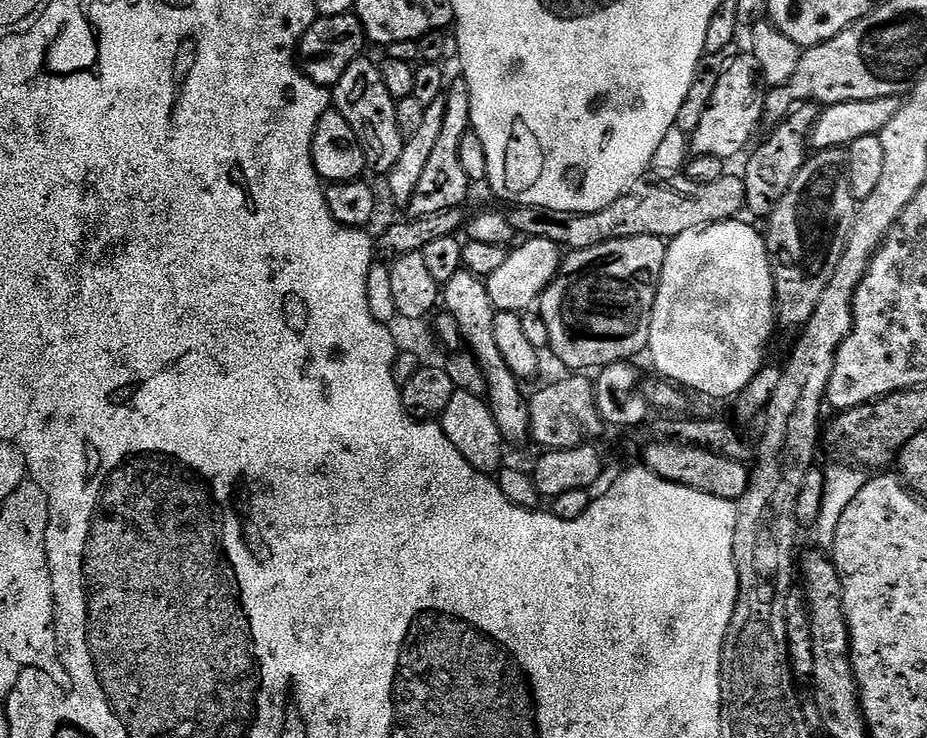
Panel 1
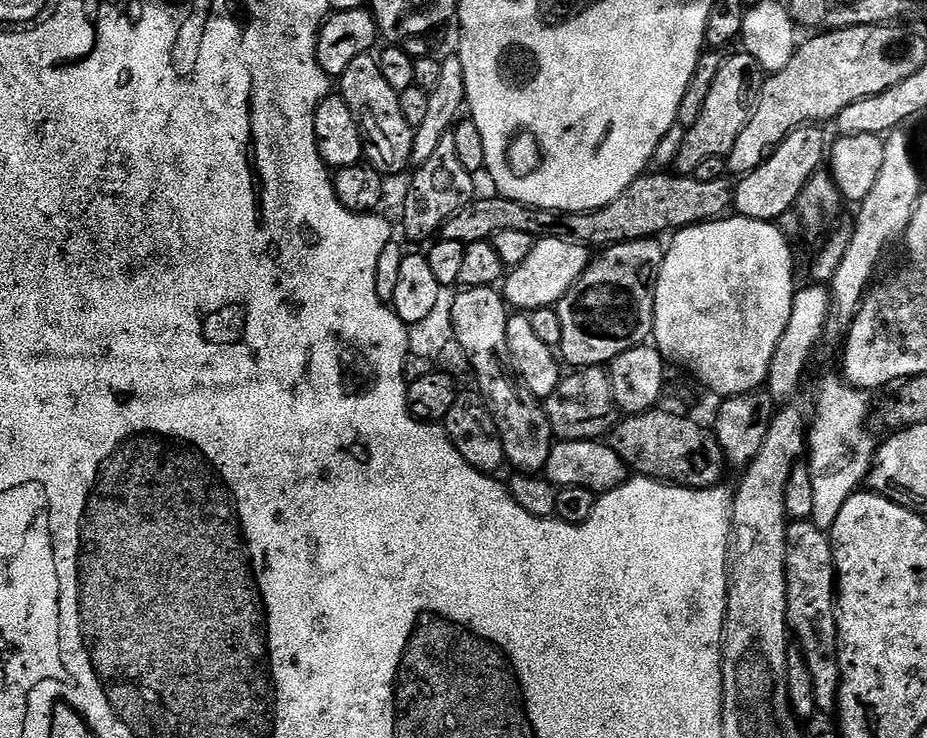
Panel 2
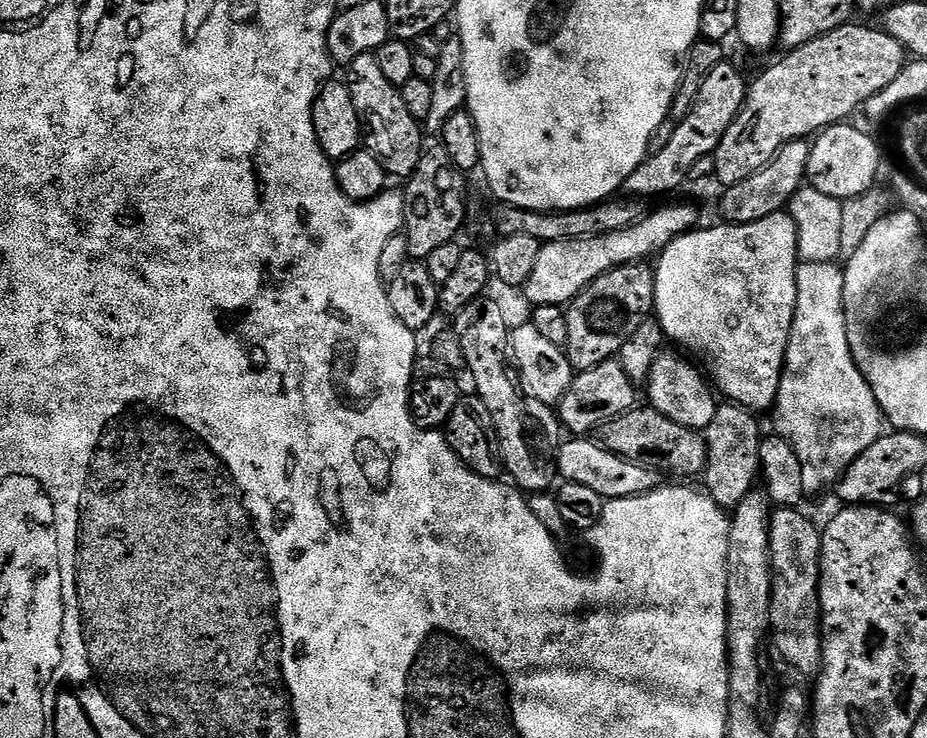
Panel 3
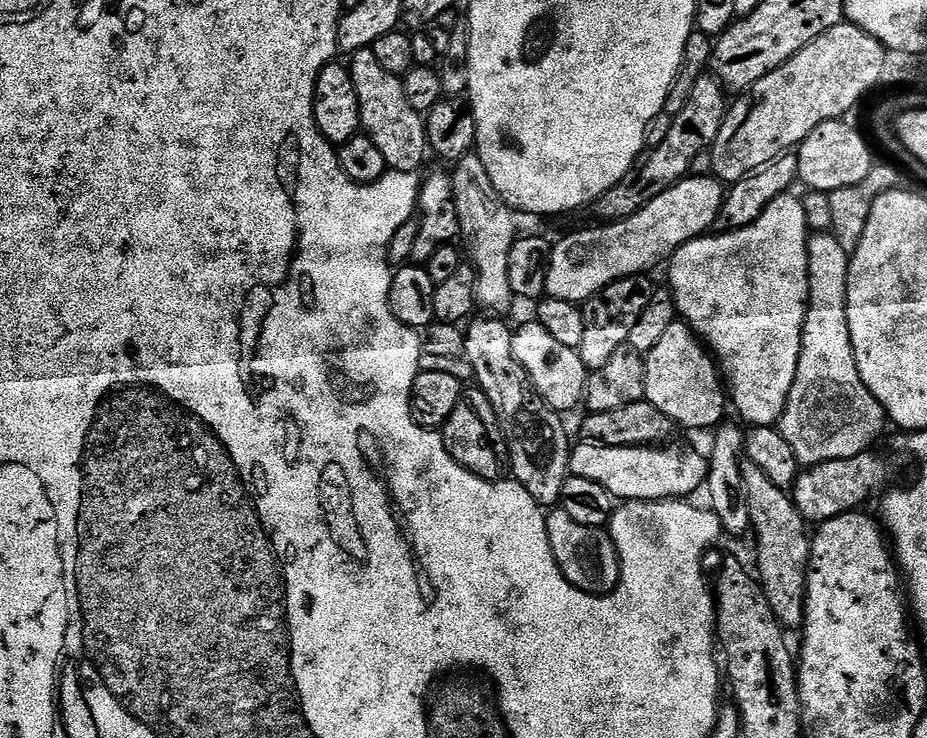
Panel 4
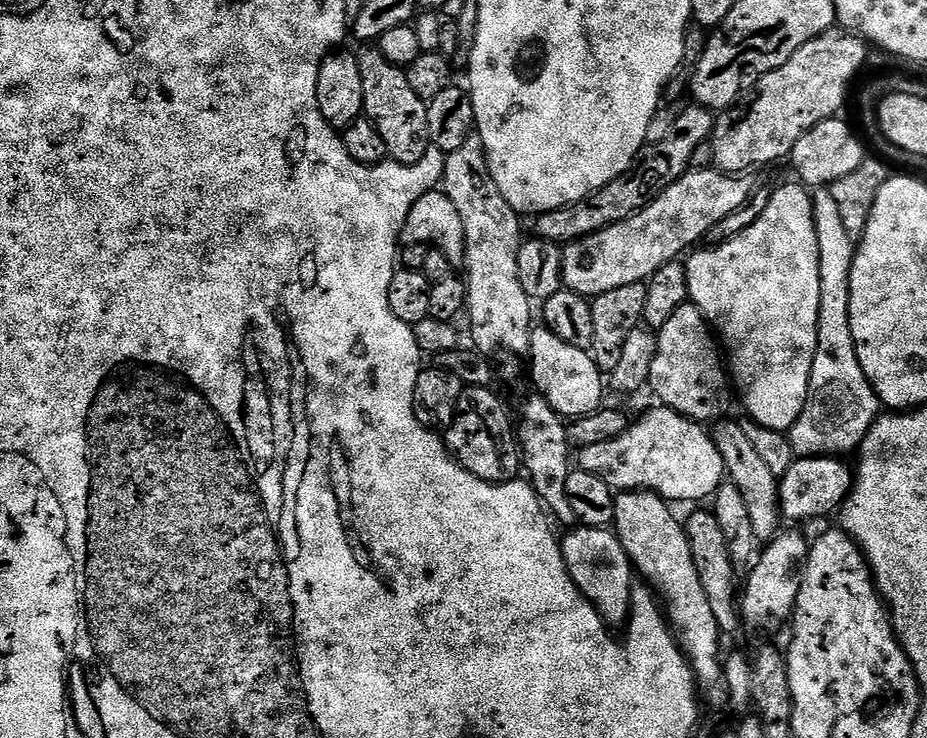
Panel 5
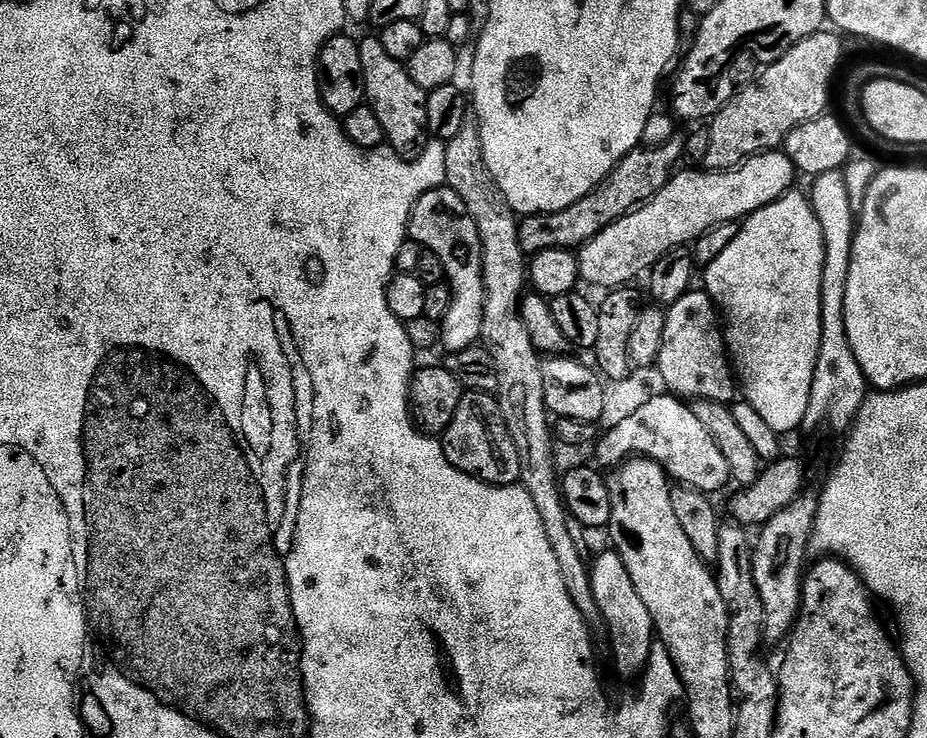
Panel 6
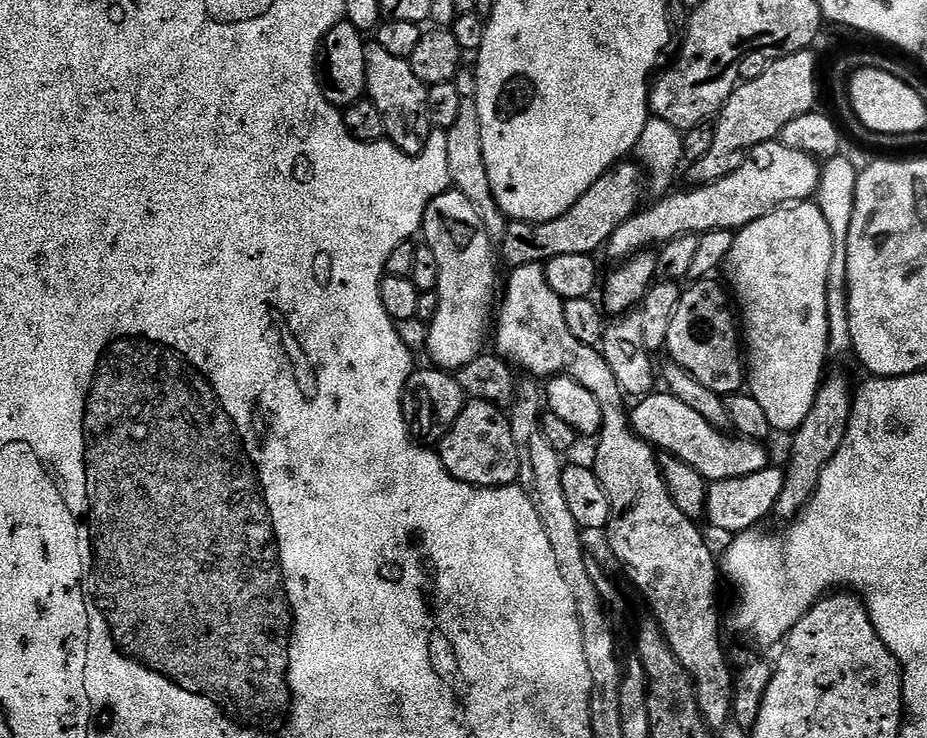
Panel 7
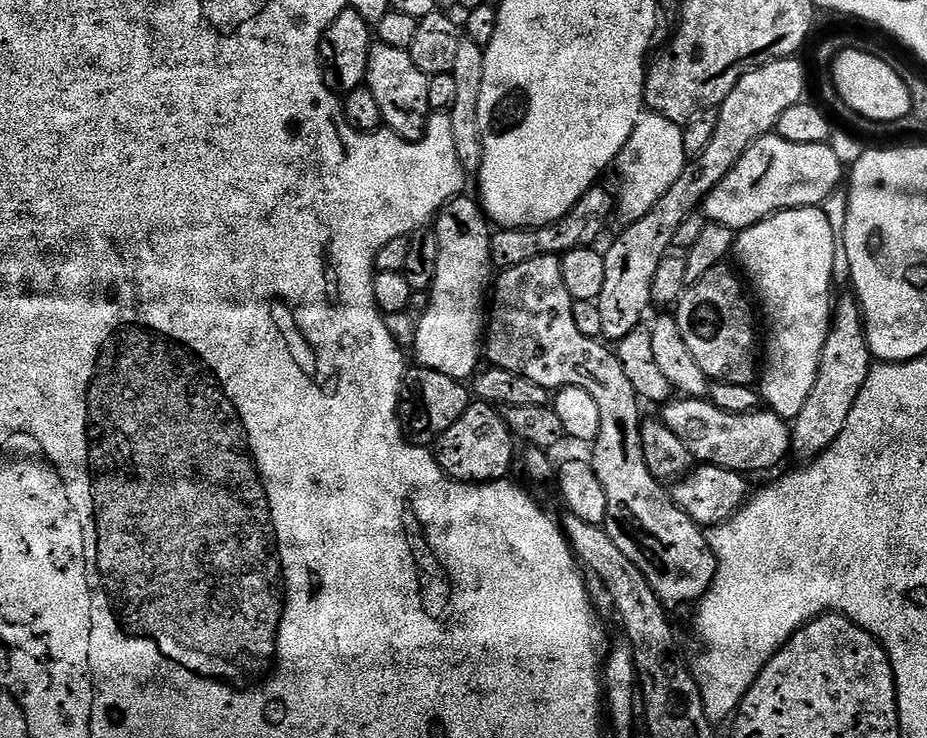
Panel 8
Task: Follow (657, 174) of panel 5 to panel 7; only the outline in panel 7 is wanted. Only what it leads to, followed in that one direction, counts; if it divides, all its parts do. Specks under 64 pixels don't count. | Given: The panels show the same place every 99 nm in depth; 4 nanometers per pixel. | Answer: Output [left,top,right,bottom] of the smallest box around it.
[498,158,646,269]

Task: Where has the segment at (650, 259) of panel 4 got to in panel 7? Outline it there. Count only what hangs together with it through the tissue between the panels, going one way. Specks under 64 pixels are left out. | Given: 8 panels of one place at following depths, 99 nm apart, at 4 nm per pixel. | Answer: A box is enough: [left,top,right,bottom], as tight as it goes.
[606,142,821,262]

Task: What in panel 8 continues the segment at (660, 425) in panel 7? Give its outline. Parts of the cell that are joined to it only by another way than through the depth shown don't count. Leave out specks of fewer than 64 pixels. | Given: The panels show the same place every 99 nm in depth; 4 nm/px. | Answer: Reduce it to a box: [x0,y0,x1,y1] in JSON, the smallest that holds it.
[662,398,792,474]

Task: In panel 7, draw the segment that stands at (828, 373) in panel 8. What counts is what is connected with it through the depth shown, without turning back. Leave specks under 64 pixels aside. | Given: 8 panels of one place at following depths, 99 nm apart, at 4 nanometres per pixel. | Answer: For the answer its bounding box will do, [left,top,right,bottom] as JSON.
[775,374,853,522]

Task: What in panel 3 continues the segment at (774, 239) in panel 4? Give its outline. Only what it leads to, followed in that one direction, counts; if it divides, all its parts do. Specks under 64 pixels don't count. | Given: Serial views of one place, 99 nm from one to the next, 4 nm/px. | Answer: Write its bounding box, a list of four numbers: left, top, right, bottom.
[654,212,798,410]

